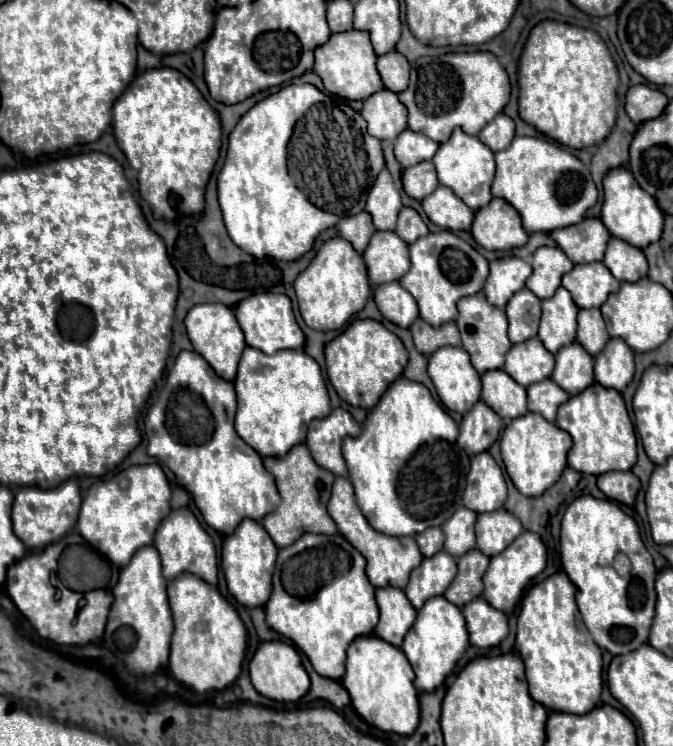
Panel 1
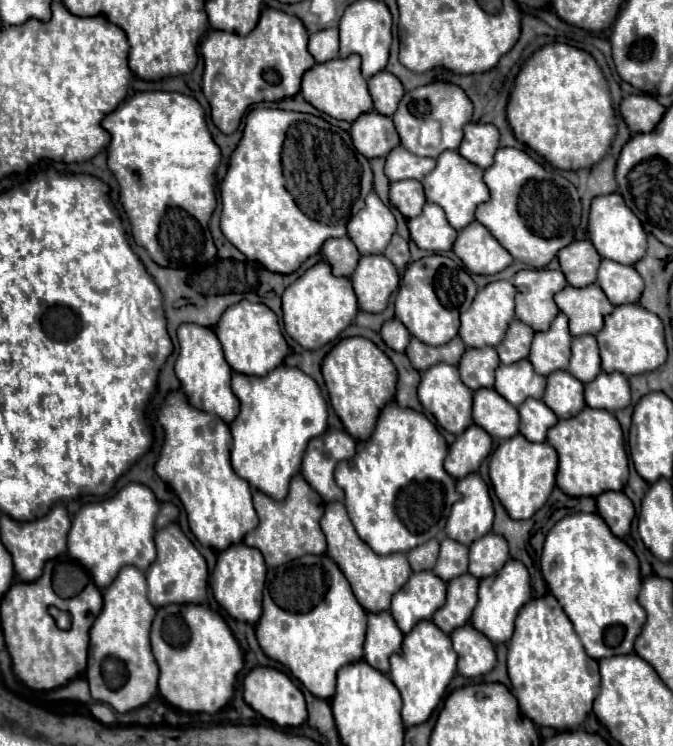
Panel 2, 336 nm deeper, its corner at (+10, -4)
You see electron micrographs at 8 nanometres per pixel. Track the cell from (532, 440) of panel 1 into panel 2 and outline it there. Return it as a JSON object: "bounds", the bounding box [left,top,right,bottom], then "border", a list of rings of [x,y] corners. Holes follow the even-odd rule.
{"bounds":[490,434,558,520],"border":[[[522,434],[504,440],[490,456],[492,488],[514,520],[526,520],[548,500],[558,468],[558,452],[548,442],[530,442]]]}

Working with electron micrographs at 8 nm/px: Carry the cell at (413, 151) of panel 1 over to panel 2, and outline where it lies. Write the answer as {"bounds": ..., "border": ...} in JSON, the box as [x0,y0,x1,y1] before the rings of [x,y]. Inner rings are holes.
{"bounds":[384,144,436,182],"border":[[[398,144],[398,146],[392,148],[390,154],[386,156],[384,172],[386,172],[386,176],[388,176],[390,182],[406,180],[406,178],[422,180],[434,166],[436,166],[436,160],[434,160],[434,158],[414,156],[414,154],[408,152],[404,146]]]}

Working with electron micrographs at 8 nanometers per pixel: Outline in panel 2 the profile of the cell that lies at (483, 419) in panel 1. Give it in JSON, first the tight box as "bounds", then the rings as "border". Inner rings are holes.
{"bounds":[444,424,492,476],"border":[[[470,424],[450,446],[450,452],[446,456],[444,468],[454,476],[466,476],[470,472],[476,472],[482,464],[482,460],[490,454],[492,450],[492,438],[484,428],[478,424]]]}

